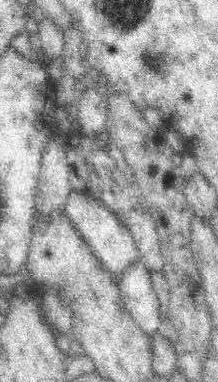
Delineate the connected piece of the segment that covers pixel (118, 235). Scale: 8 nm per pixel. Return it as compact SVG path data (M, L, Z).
M72 191L64 204L63 211L79 229L83 240L91 247L97 259L103 263L103 267L109 273L113 273L115 278L119 278L127 267L138 260L138 252L128 231L128 226L123 224L121 219L103 204L101 199L91 196L91 200L89 200L87 195L81 196L81 193Z

